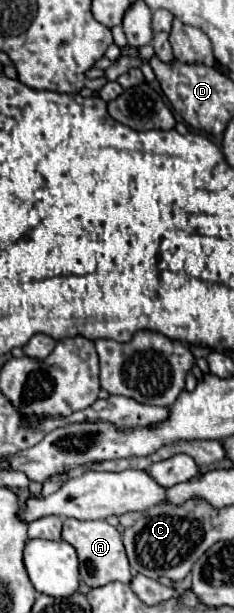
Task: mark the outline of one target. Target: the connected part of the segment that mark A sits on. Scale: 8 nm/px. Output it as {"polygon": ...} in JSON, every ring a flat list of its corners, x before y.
{"polygon":[[65,518,63,520,63,540,69,542,77,554,79,554,79,572,81,572,81,582,85,582,91,590,101,588,109,582,131,582,131,568,129,560,125,554,125,546,121,540,121,534,107,524,105,520,91,520,91,522,81,522,75,518]]}

